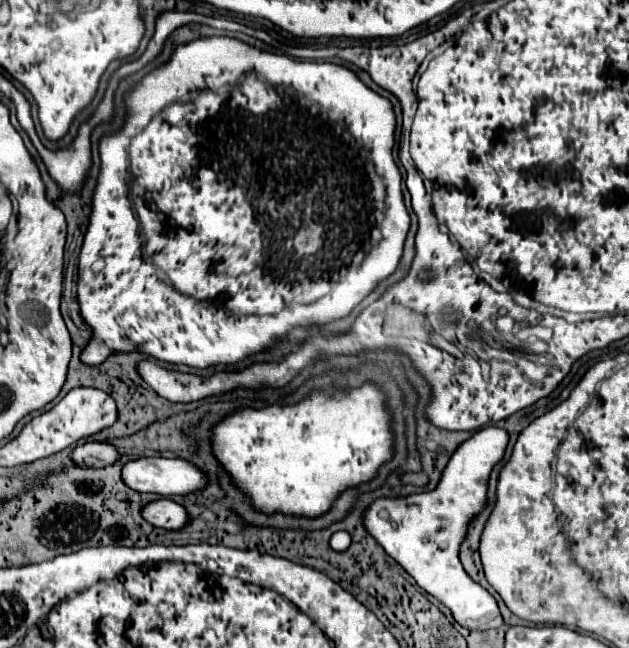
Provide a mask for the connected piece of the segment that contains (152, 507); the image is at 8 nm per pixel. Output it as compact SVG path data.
M159 499L143 507L143 517L161 529L181 529L189 523L189 513L183 505L171 499Z

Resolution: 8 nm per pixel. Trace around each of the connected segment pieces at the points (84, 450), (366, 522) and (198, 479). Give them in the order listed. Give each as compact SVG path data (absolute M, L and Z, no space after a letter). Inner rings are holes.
M89 441L85 445L75 447L71 457L81 467L107 467L107 465L113 465L121 457L121 451L111 443Z
M485 427L457 447L433 491L375 499L363 515L363 527L387 555L415 577L421 589L443 601L459 625L475 631L503 627L505 623L493 595L465 573L459 561L459 547L471 521L487 507L489 475L503 459L507 443L509 433L505 429Z
M143 457L137 461L129 461L123 467L123 481L139 491L139 493L157 493L163 497L169 495L189 495L189 493L199 493L207 487L207 475L193 463L185 459L163 459L163 457Z

